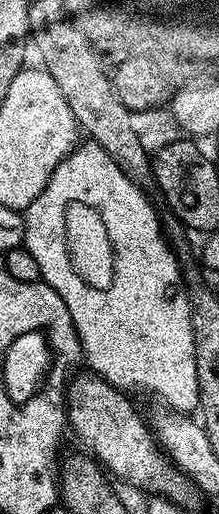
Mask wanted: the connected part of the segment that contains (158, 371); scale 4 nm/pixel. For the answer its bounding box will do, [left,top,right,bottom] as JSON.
[22,141,199,412]

